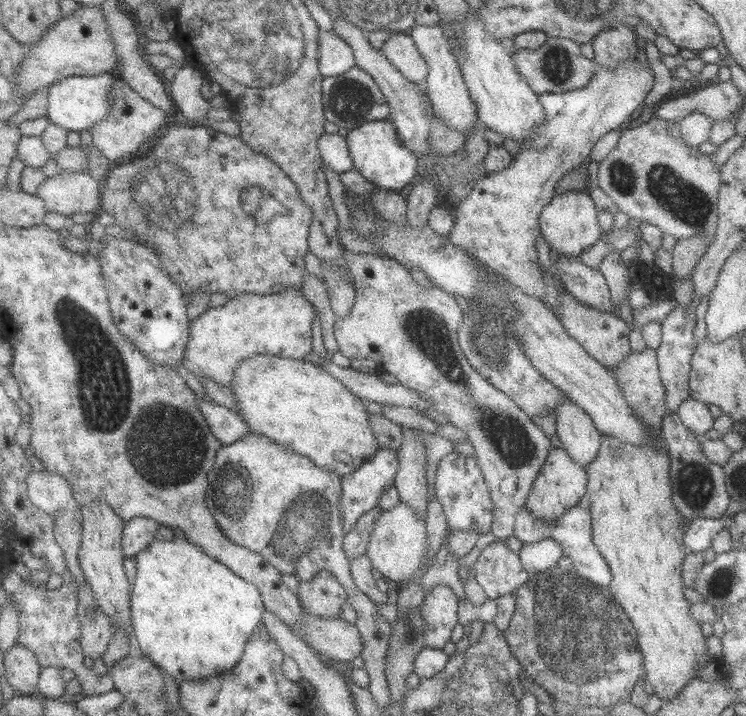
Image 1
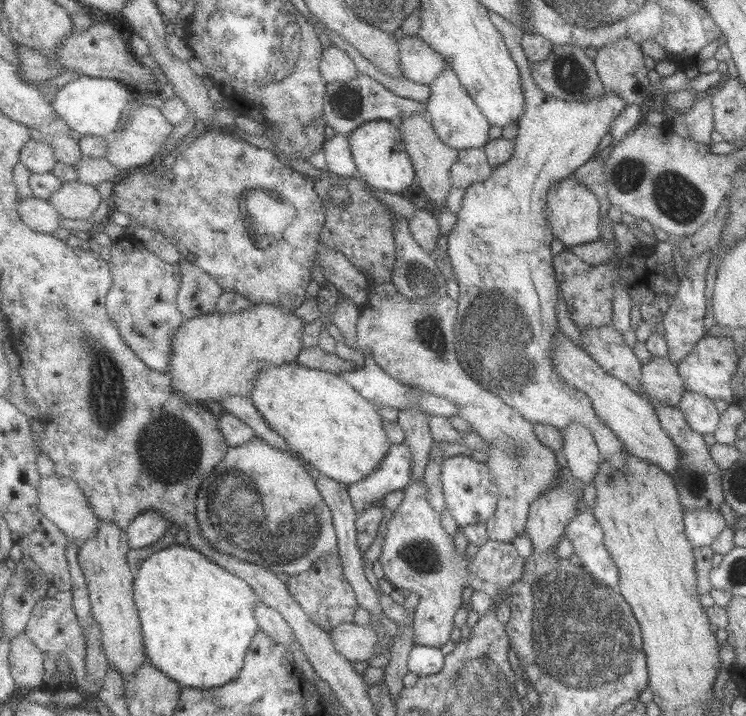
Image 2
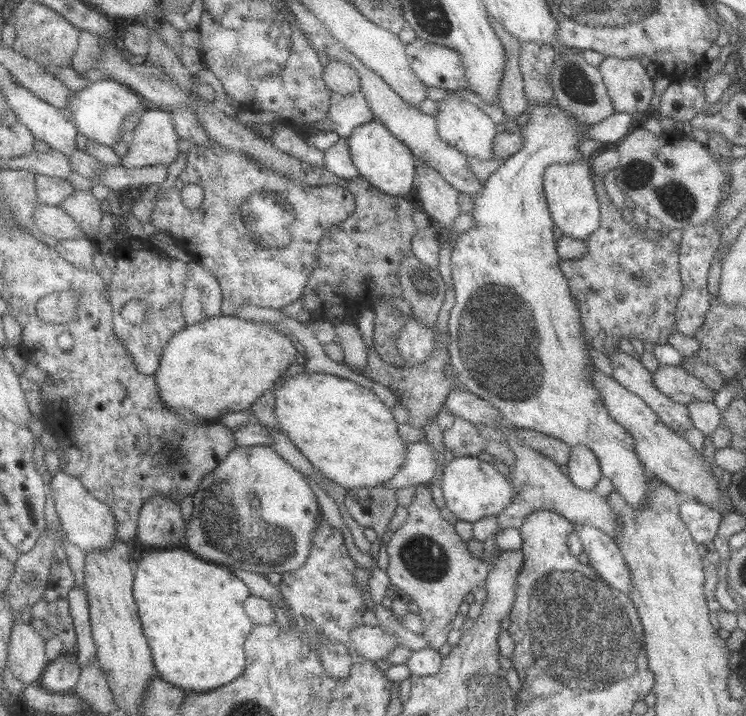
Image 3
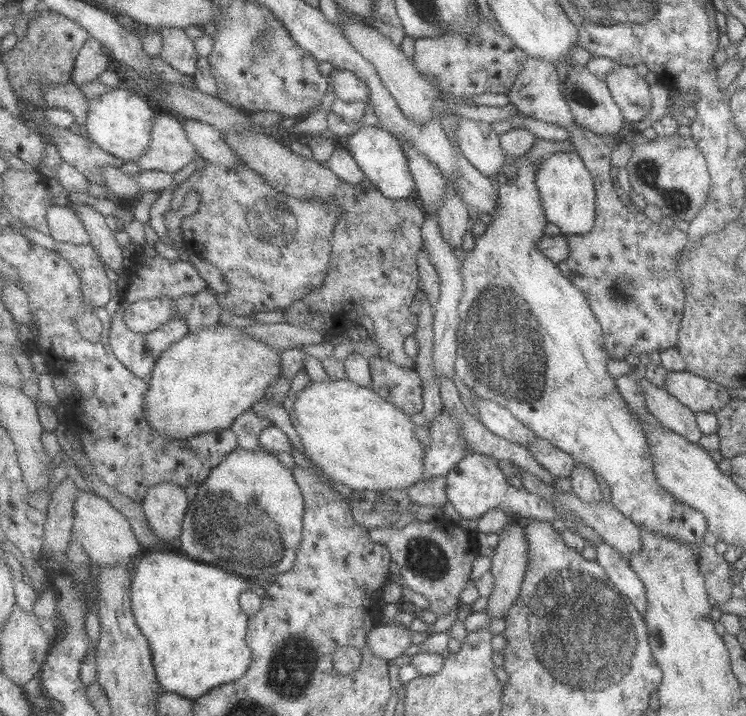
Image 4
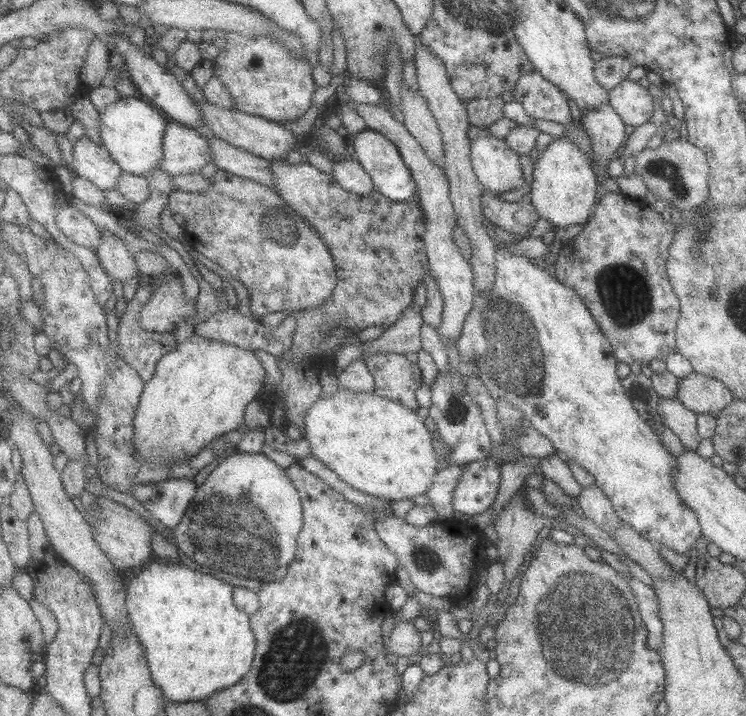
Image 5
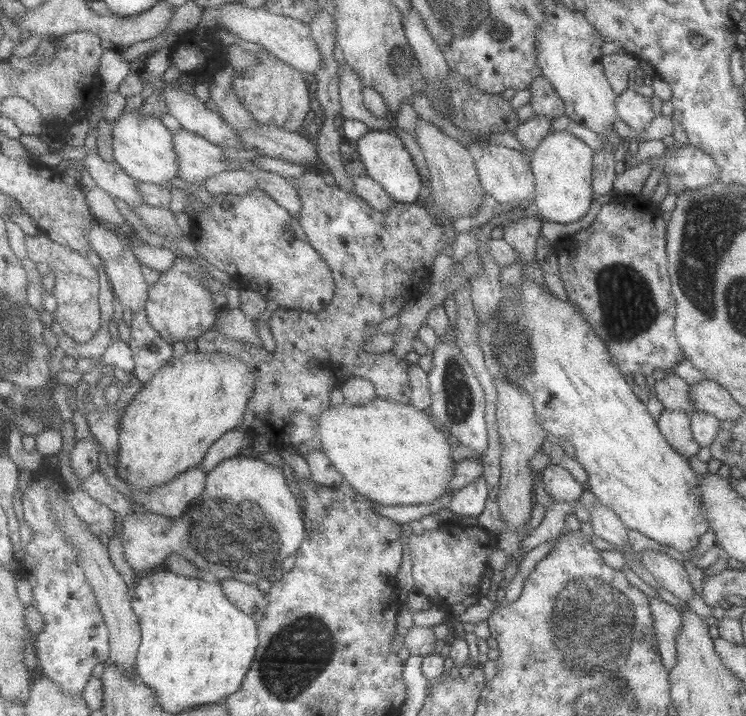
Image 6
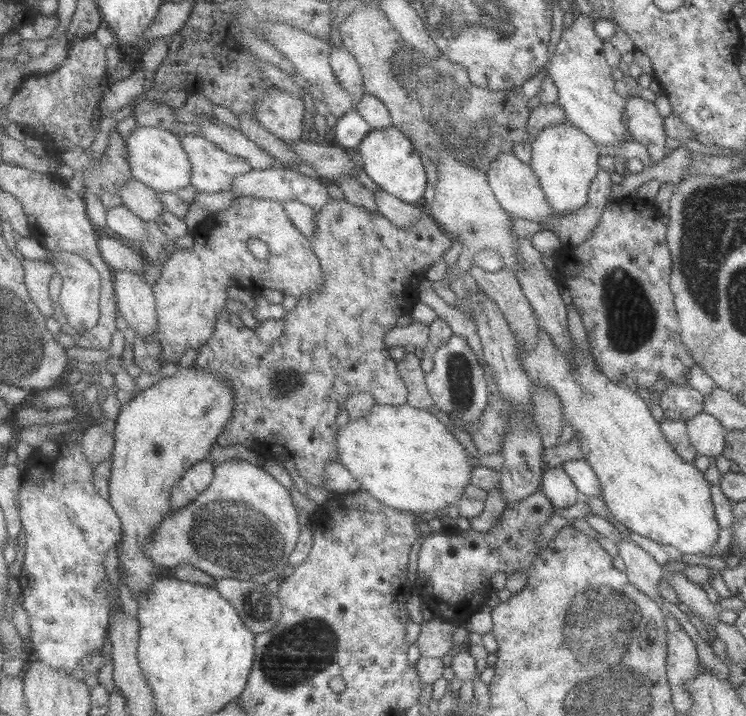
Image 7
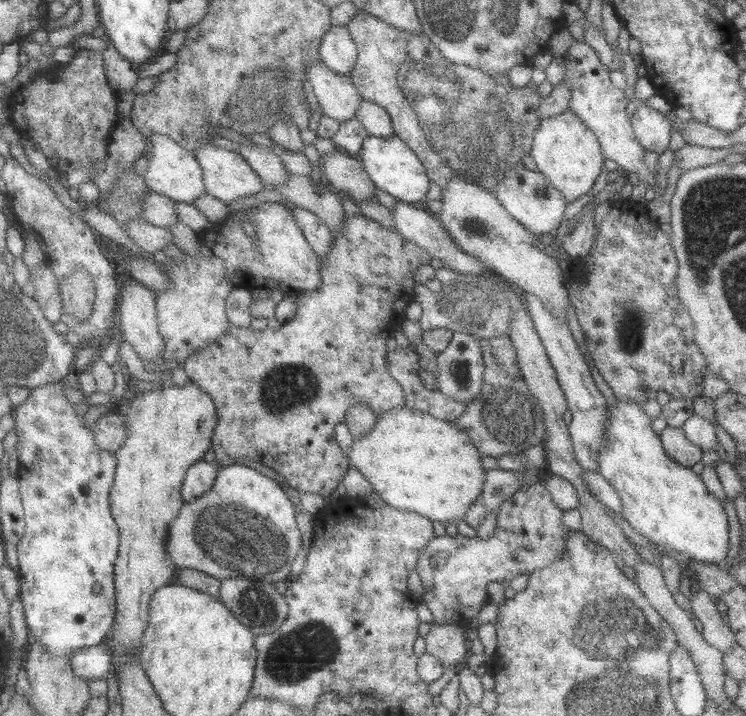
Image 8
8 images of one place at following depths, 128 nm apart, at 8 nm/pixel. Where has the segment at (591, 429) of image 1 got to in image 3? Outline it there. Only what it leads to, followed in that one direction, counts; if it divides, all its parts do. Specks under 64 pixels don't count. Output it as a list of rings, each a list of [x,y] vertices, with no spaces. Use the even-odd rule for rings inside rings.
[[[586,445],[571,447],[568,461],[568,477],[574,485],[584,490],[594,490],[603,473],[598,457]]]

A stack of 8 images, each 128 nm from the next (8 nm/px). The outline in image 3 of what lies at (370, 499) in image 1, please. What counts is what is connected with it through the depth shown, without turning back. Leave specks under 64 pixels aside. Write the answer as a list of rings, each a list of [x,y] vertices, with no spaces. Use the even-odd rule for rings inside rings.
[[[429,439],[412,441],[408,451],[408,464],[392,481],[386,482],[386,488],[406,488],[421,484],[432,484],[436,479],[436,450]]]

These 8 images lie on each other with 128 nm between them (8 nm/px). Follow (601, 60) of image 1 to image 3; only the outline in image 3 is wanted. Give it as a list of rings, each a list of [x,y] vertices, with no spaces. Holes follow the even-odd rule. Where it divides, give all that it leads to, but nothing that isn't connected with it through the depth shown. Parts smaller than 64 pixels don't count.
[[[604,57],[599,65],[599,72],[603,76],[603,81],[607,86],[611,102],[618,112],[636,114],[648,110],[654,94],[653,78],[647,74],[647,68],[642,66],[639,58],[629,58],[622,60],[616,57]]]

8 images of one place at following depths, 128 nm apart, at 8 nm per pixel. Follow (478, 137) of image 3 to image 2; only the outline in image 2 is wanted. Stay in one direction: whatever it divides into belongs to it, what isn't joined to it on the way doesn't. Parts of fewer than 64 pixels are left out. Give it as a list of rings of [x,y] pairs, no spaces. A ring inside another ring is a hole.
[[[445,66],[443,73],[432,83],[431,96],[427,101],[427,109],[433,117],[438,136],[446,145],[458,150],[486,146],[489,128],[492,125],[487,116],[480,110],[475,99],[467,93],[467,88],[460,82],[459,76],[451,66]]]

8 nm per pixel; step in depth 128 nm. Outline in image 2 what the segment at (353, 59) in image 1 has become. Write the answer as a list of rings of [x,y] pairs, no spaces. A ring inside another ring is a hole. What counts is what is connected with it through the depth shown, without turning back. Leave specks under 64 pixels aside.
[[[335,44],[325,51],[322,72],[329,83],[352,81],[360,75],[360,70],[348,51]]]

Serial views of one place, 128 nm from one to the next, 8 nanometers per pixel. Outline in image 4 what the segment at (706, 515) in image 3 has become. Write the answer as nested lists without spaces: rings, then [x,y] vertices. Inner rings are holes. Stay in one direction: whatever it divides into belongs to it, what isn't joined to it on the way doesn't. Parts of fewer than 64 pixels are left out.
[[[526,155],[517,157],[516,166],[518,173],[514,179],[502,178],[498,184],[498,205],[492,213],[492,221],[487,224],[486,231],[479,237],[475,237],[474,248],[470,252],[460,252],[461,268],[459,274],[464,281],[464,289],[462,299],[459,302],[459,324],[457,327],[457,355],[455,360],[455,374],[457,377],[473,390],[478,397],[482,399],[496,402],[500,407],[507,409],[516,421],[522,422],[536,434],[536,436],[548,440],[556,448],[563,450],[565,453],[571,454],[576,463],[584,463],[588,465],[596,474],[600,474],[609,486],[608,493],[611,495],[610,504],[614,505],[626,518],[634,521],[639,527],[646,527],[654,533],[660,535],[668,535],[669,538],[675,538],[685,545],[694,545],[703,540],[704,534],[708,532],[708,521],[700,511],[693,509],[691,506],[678,502],[672,494],[670,494],[663,486],[660,486],[656,474],[654,474],[654,462],[652,462],[652,452],[650,452],[650,444],[648,444],[648,436],[642,426],[638,424],[632,412],[628,410],[628,404],[621,398],[616,386],[616,378],[612,378],[608,373],[607,364],[610,354],[605,346],[605,339],[600,327],[596,321],[595,315],[589,308],[587,299],[581,294],[581,291],[572,284],[566,276],[561,274],[557,263],[551,262],[550,259],[536,247],[536,240],[545,235],[544,227],[548,224],[546,213],[544,213],[544,205],[539,199],[536,187],[536,172],[541,161],[529,160]]]

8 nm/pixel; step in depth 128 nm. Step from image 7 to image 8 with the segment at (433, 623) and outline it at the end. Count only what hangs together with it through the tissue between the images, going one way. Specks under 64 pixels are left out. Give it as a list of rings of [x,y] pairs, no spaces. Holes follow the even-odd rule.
[[[436,624],[428,638],[428,653],[436,655],[444,668],[456,668],[467,662],[470,655],[468,639],[463,636],[464,626],[457,624]]]

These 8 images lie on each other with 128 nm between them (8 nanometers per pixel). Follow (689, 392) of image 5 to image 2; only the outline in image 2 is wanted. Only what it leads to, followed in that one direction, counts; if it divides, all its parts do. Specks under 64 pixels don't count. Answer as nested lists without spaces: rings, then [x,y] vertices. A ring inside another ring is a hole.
[[[654,357],[642,365],[640,386],[647,395],[646,400],[656,405],[677,407],[686,392],[677,365],[666,357]]]

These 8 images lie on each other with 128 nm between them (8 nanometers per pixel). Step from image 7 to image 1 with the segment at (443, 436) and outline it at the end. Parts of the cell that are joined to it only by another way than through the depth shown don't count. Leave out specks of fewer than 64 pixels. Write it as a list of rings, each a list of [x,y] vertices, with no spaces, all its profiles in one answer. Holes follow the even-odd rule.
[[[268,354],[252,357],[240,364],[233,390],[236,392],[239,412],[252,426],[254,433],[272,438],[281,446],[311,458],[319,467],[338,471],[342,477],[352,476],[380,452],[380,442],[370,424],[372,414],[362,398],[336,375],[310,360]]]

